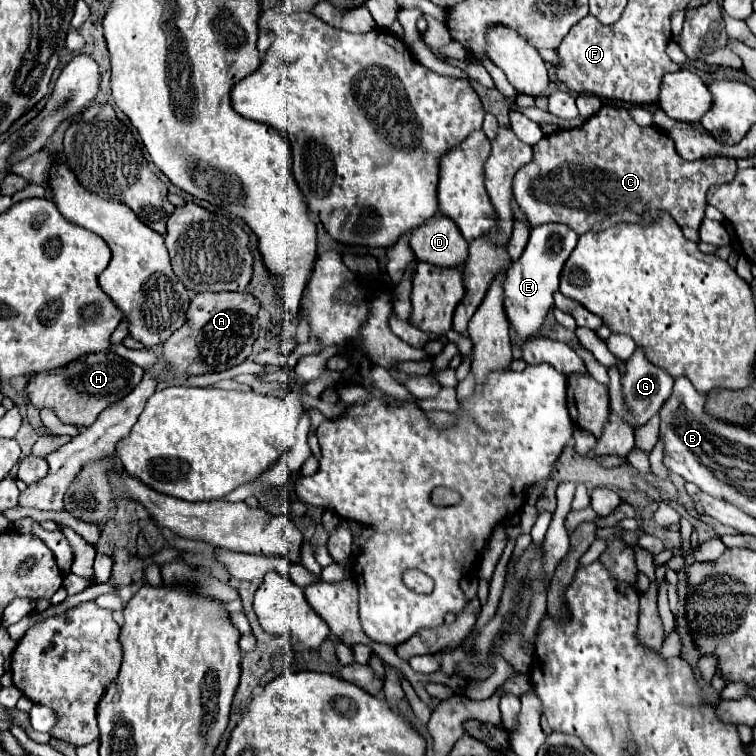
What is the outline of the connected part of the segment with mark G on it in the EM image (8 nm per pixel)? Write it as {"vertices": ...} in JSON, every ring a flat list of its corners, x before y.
{"vertices":[[636,349,634,355,632,355,632,359,626,361,626,373,620,377,620,383,622,383,624,405,626,405,626,411,628,411,626,423,628,423,632,429,640,429,642,425,648,423,648,419,650,419,652,415,658,413,658,409,662,407,662,403,670,397,674,379,672,379,666,371,662,371,660,367,652,365,652,363,644,357,644,351]]}

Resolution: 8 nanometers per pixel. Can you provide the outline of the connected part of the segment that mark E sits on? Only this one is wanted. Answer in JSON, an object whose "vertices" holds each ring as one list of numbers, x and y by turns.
{"vertices":[[546,223,540,227,532,227,530,231,530,241,518,261,514,261,506,269,506,277,502,283,504,289,504,313,514,327,516,335,520,339,528,339,530,335,540,335,544,317,554,305,552,293,558,289,560,283,560,271,574,251,578,243,578,235,568,227,560,223]]}

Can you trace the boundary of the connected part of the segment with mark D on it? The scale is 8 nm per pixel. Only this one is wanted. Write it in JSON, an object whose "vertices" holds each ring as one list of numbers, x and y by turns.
{"vertices":[[432,217,418,227,410,239,418,261,436,267,464,267,468,261,468,241,448,217]]}

